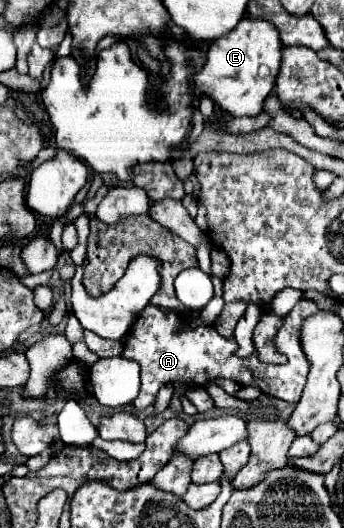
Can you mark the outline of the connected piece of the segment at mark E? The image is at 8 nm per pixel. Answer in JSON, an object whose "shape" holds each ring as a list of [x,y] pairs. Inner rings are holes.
{"shape":[[[247,16],[239,20],[239,24],[227,34],[215,40],[207,52],[207,60],[201,70],[195,72],[193,82],[215,102],[221,112],[229,116],[249,116],[255,118],[263,110],[265,98],[271,94],[275,86],[275,78],[281,66],[281,42],[279,32],[267,20],[249,20]]]}

